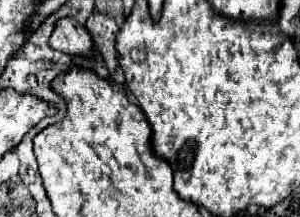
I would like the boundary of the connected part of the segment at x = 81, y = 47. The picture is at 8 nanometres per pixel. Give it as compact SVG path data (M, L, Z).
M63 18L57 22L51 34L51 46L69 56L93 56L93 40L75 18Z

